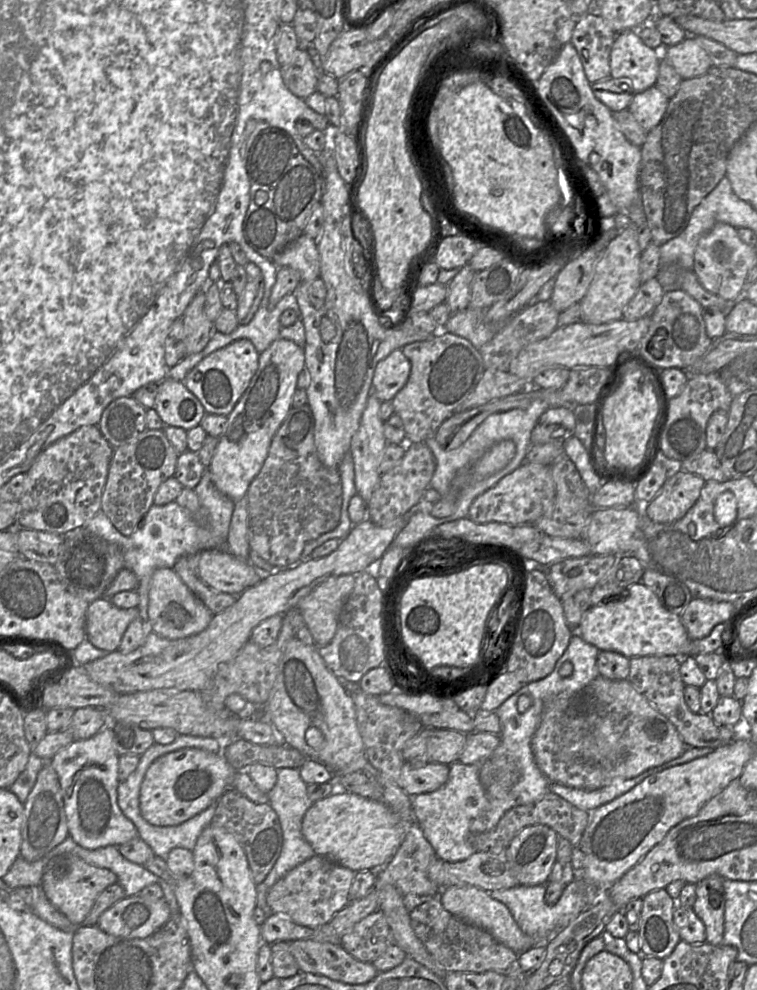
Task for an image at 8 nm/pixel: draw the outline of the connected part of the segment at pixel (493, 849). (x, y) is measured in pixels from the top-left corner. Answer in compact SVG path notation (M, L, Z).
M549 792L538 802L511 808L489 831L470 834L469 842L476 852L469 858L457 862L436 858L428 867L428 877L440 890L450 886L471 885L490 892L518 886L519 882L512 874L507 858L507 848L512 839L525 827L540 824L555 830L559 837L569 840L573 847L579 847L582 835L589 824L590 814L557 794Z

